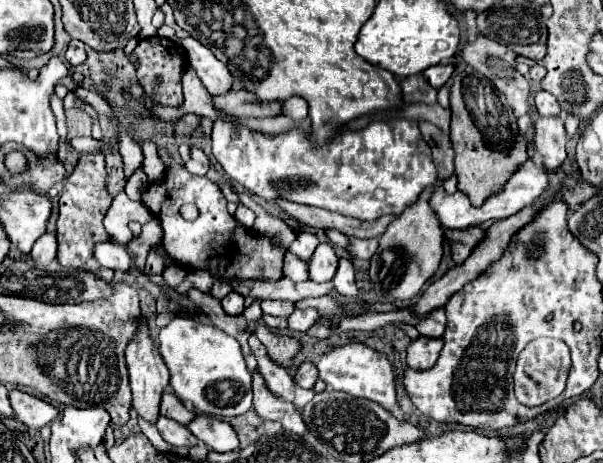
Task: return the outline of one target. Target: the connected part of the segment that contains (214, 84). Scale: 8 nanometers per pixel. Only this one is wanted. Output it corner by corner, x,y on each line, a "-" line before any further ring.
194,37
172,39
172,41
178,43
184,49
190,67
196,71
196,75
200,77
200,81
204,83
204,87
208,89
210,95
222,95
222,93
228,93
230,91
232,75
226,69
226,65
220,63
214,57
214,53
208,47
204,47

